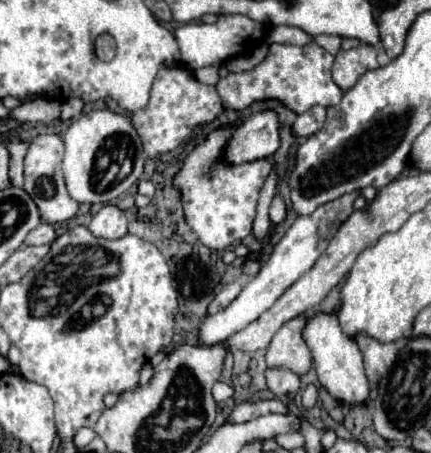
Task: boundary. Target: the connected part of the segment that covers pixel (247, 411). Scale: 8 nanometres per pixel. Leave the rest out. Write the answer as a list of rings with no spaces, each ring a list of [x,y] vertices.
[[[277,398],[261,400],[261,402],[243,402],[243,404],[233,408],[229,422],[247,422],[251,418],[271,414],[271,412],[287,412],[287,406]]]

